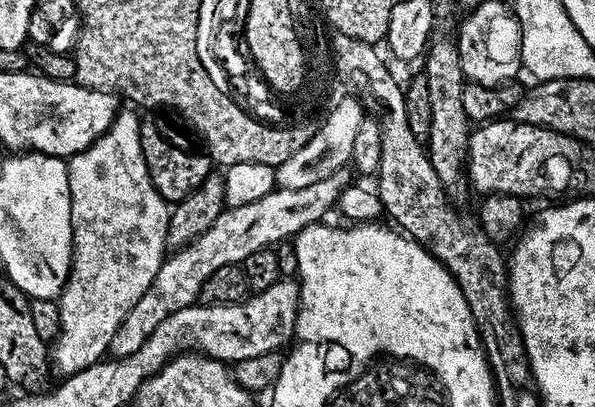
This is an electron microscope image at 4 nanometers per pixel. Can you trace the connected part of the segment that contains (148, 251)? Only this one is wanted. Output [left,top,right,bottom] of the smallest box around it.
[50,110,170,377]

